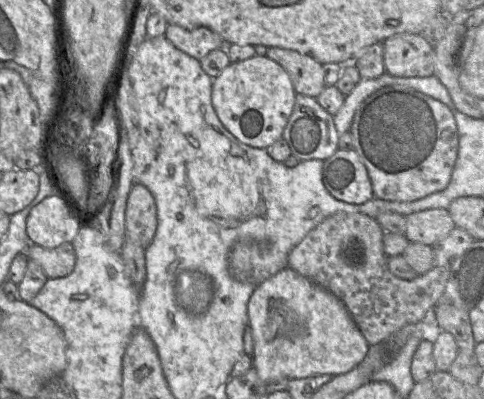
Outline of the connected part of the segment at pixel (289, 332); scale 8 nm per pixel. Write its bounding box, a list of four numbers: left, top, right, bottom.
[248,267,370,383]

